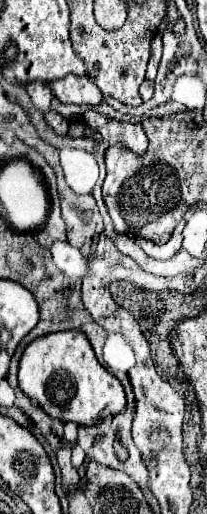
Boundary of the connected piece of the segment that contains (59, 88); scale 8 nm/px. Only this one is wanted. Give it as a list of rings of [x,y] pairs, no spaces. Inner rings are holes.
[[[65,75],[63,79],[51,83],[51,89],[61,103],[85,103],[93,107],[103,101],[103,93],[95,87],[95,81],[89,75]]]

